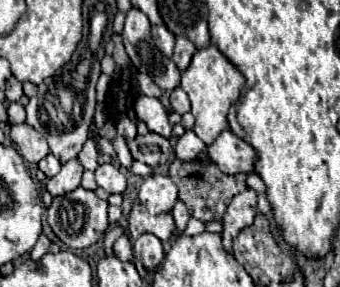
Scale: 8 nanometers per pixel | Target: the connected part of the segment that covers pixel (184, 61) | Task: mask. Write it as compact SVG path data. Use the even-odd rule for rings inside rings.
M182 35L176 37L172 59L176 61L176 65L180 65L180 71L184 71L190 65L190 59L192 59L194 51L196 51L196 47L188 37L182 37Z

